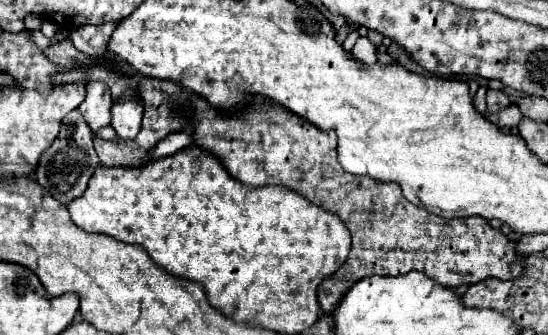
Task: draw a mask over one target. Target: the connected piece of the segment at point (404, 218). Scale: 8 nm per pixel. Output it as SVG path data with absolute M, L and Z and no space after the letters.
M192 95L192 105L196 107L196 111L192 119L188 119L188 125L196 127L194 143L206 147L208 151L214 151L222 159L222 165L232 175L236 175L238 181L256 187L282 185L292 191L298 191L310 203L320 205L322 209L328 209L330 213L338 215L350 229L352 249L348 261L336 271L336 275L328 277L318 291L320 307L328 317L332 317L332 311L336 311L336 303L340 301L340 295L344 295L344 291L348 291L348 287L352 287L356 279L364 279L368 275L404 275L408 271L422 271L432 279L440 279L442 285L454 289L460 285L474 285L488 277L508 281L508 279L518 279L522 275L524 255L516 251L514 241L510 241L502 231L492 229L488 221L480 217L440 219L438 215L432 215L430 211L424 211L422 207L408 203L396 183L384 183L384 181L374 181L370 177L354 177L350 173L342 173L342 167L336 159L337 135L334 131L330 133L320 131L306 119L292 115L284 107L270 103L252 105L248 113L240 113L240 115L222 115L198 95Z

